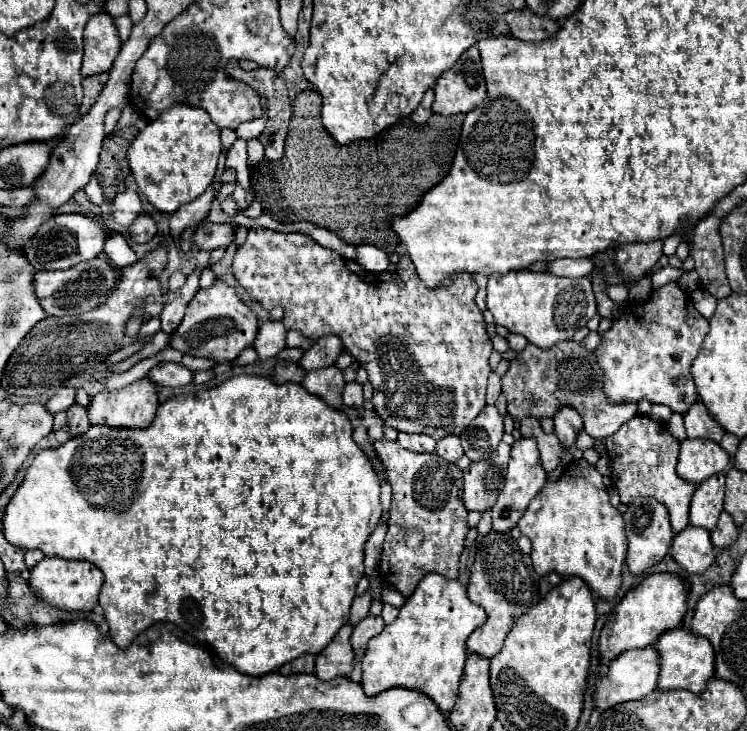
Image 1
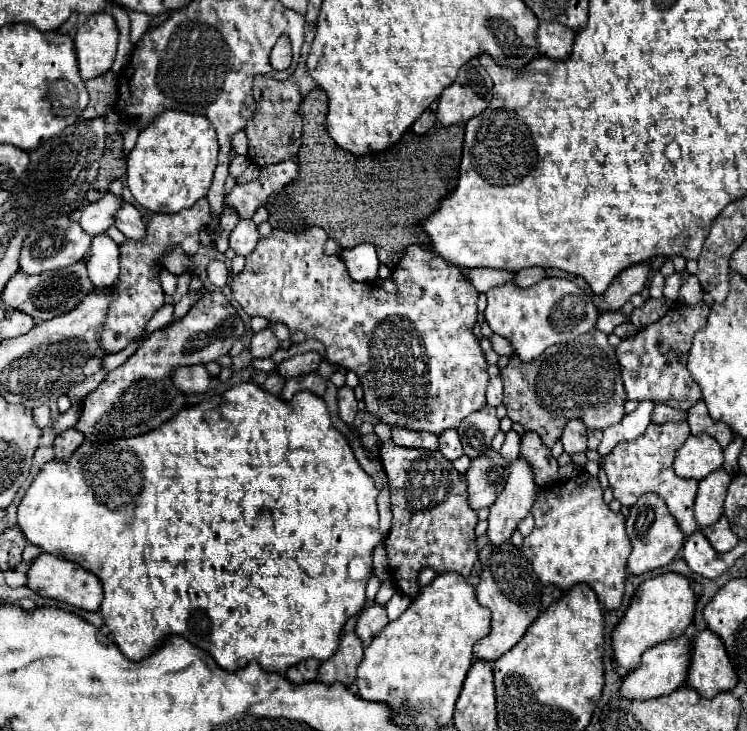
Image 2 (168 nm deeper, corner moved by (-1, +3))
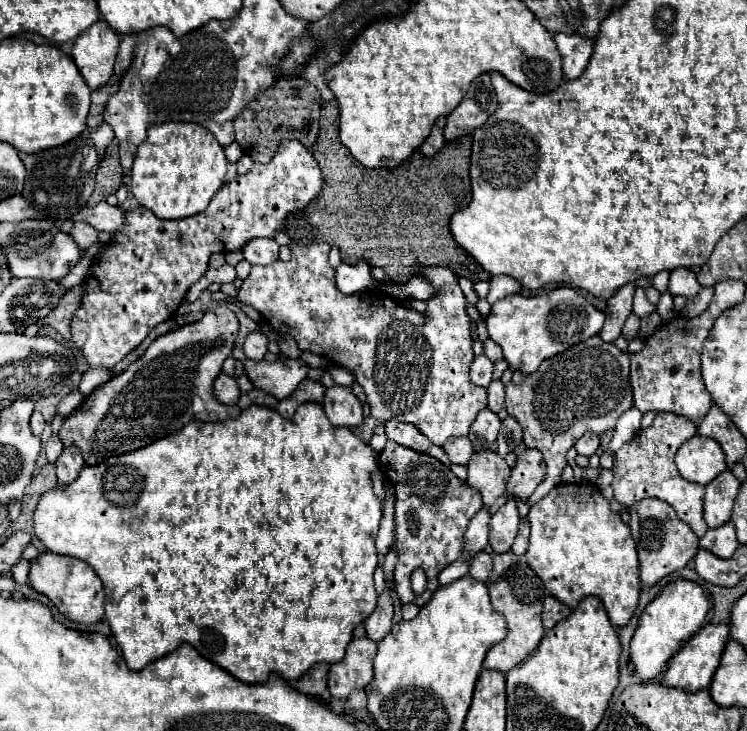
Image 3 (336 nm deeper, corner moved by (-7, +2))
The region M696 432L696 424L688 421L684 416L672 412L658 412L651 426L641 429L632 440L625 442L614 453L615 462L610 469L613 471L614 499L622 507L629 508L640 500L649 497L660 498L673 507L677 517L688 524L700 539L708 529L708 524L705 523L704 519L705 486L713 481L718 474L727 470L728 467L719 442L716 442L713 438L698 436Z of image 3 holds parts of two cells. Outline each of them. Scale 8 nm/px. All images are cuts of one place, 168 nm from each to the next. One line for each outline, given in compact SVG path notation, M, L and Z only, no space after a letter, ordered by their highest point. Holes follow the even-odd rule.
M658 412L651 426L641 429L632 440L625 442L614 453L615 462L610 469L613 471L614 499L622 507L629 508L649 497L660 498L673 507L677 517L688 524L700 539L708 529L704 519L705 486L685 480L674 462L675 454L681 445L696 435L696 432L696 424L684 416L672 412Z
M693 435L681 445L674 462L685 480L702 486L707 486L718 474L728 469L719 442L698 435Z

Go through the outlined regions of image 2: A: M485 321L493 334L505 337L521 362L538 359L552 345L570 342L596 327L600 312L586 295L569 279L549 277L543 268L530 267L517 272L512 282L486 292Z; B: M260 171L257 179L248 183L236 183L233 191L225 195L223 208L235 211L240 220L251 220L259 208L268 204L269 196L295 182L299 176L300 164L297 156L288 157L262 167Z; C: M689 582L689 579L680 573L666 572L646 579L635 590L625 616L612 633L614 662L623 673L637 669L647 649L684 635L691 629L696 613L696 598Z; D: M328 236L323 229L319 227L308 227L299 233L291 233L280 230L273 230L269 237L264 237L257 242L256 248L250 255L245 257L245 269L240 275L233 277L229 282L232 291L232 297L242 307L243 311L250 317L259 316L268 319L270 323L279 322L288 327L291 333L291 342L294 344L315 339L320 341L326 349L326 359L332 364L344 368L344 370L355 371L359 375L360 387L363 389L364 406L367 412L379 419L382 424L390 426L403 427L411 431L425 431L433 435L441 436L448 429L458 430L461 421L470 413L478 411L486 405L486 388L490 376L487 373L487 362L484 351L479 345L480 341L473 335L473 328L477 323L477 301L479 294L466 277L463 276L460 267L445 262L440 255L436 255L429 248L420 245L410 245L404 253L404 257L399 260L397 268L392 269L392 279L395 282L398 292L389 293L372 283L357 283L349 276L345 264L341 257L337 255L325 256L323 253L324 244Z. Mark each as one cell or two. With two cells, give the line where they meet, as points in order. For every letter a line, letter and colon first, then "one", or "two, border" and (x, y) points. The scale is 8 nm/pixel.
A: two, border (547, 276), (527, 288), (518, 287), (511, 282)
B: one
C: one
D: one

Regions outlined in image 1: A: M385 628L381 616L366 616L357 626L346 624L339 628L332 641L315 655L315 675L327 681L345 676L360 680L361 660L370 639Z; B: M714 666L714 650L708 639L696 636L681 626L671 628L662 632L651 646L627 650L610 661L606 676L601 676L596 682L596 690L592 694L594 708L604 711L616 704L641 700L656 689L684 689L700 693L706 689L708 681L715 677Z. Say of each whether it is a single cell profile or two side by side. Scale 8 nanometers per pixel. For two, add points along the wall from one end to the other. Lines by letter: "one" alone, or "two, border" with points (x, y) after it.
A: two, border (353, 626), (349, 636), (353, 652), (353, 666), (350, 674)
B: two, border (651, 644), (658, 657), (657, 688)

